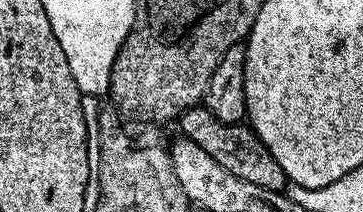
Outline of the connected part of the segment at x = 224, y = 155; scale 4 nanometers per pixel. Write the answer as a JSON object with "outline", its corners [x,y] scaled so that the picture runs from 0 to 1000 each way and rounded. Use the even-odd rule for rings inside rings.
{"outline":[[[556,495],[507,524],[490,547],[488,580],[504,613],[496,618],[501,651],[529,656],[543,684],[554,684],[554,703],[565,703],[565,722],[576,722],[576,741],[587,741],[587,759],[598,759],[609,797],[631,797],[642,835],[664,854],[689,854],[694,873],[719,873],[719,892],[744,901],[780,901],[793,877],[796,849],[774,778],[763,778],[752,722],[730,703],[730,684],[708,651],[689,594],[598,571],[587,533],[576,533]]]}

